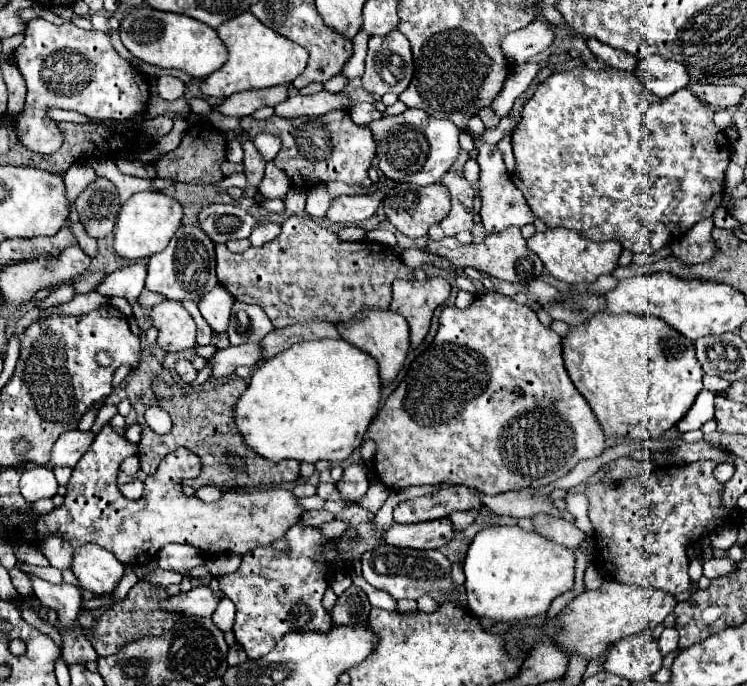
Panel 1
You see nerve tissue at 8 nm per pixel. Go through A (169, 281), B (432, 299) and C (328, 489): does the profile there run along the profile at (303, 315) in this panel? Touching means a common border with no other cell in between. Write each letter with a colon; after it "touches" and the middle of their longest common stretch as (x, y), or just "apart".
A: touches (215, 264)
B: touches (392, 290)
C: apart

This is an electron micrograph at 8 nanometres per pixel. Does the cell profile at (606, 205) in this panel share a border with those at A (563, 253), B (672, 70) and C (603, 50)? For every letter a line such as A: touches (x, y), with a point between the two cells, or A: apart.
A: touches (587, 236)
B: touches (653, 92)
C: touches (621, 69)

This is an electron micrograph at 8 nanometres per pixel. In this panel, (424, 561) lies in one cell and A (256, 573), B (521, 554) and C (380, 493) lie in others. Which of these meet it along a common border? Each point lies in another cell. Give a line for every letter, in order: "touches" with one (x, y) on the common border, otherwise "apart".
A: touches (370, 551)
B: touches (466, 595)
C: apart

